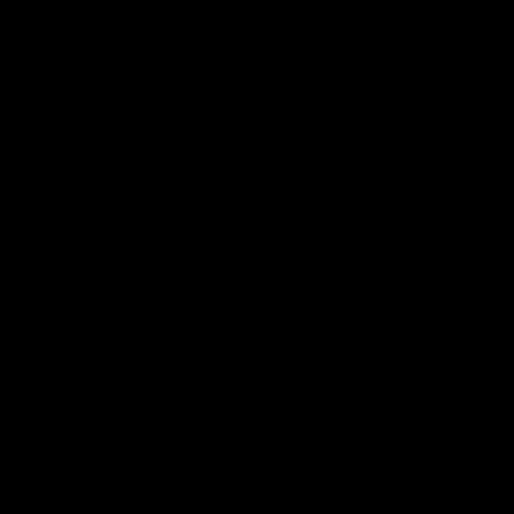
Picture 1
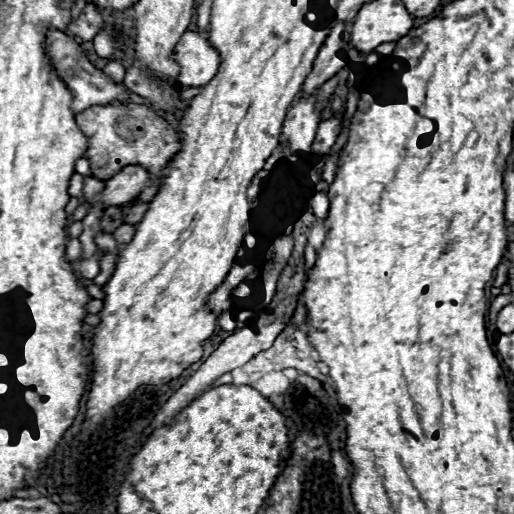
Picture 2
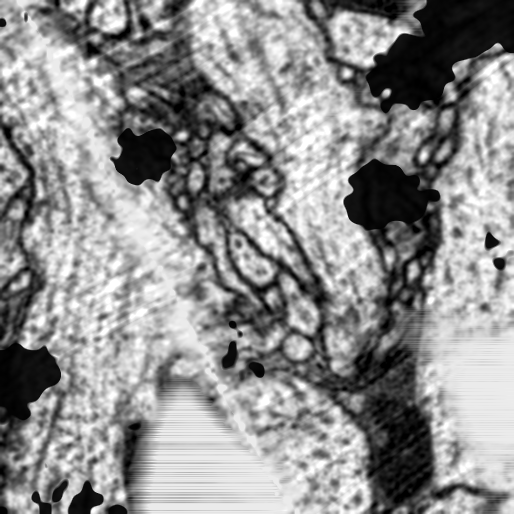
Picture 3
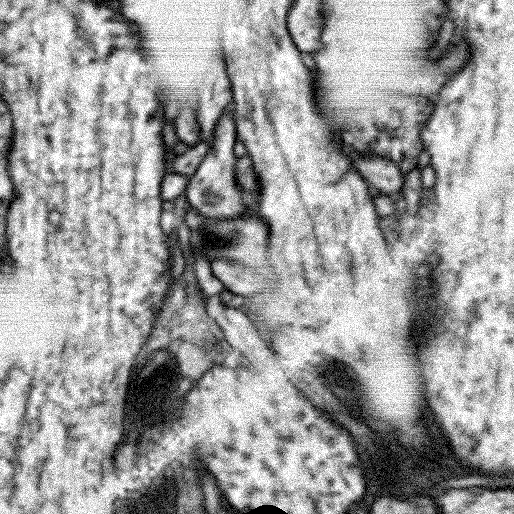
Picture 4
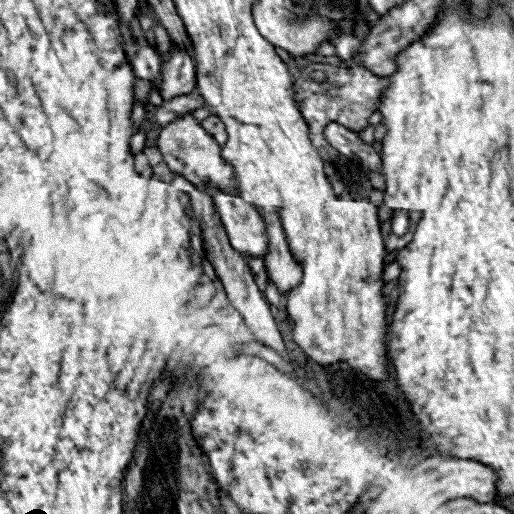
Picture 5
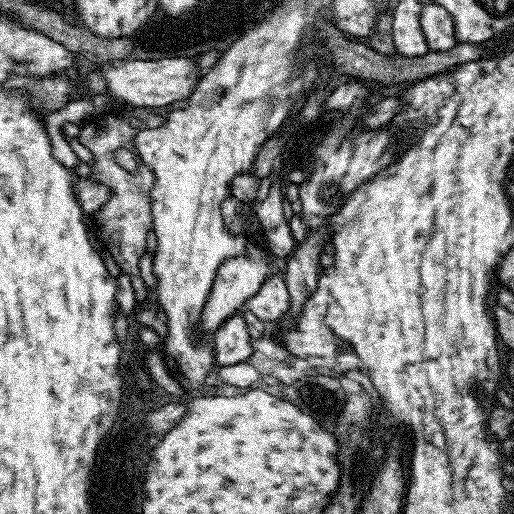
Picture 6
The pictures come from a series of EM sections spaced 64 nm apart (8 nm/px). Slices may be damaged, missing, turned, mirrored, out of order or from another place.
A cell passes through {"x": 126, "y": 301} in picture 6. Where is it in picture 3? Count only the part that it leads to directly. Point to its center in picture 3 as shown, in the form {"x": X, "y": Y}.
{"x": 414, "y": 271}

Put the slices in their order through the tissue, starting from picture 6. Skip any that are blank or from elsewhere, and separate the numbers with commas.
6, 3, 5, 2, 4

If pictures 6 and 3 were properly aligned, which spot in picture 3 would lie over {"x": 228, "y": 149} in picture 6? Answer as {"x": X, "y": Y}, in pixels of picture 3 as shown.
{"x": 285, "y": 121}

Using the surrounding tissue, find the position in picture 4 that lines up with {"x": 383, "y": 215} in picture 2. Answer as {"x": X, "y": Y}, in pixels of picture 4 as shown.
{"x": 114, "y": 190}

